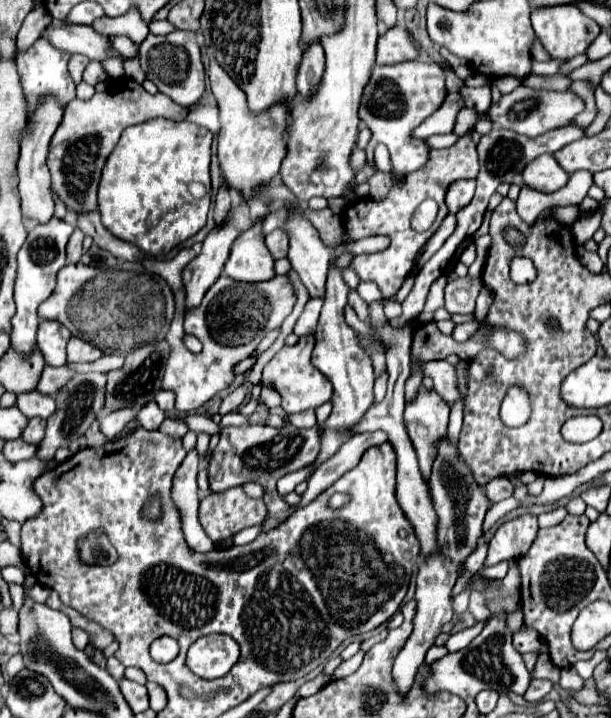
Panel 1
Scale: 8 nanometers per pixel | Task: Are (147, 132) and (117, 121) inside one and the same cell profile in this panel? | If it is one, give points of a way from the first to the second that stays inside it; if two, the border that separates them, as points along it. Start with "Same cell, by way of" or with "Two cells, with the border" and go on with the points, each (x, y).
Two cells, with the border (101, 178), (106, 161), (119, 143), (125, 128), (135, 124), (142, 124), (147, 120), (158, 117), (165, 117), (177, 122), (187, 119)

